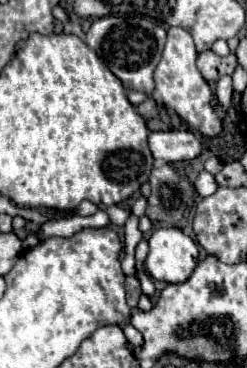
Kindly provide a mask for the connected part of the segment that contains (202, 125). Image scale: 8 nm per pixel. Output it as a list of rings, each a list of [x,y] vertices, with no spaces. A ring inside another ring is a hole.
[[[170,27],[166,47],[162,51],[162,59],[154,71],[156,89],[152,97],[156,103],[172,107],[180,115],[180,119],[184,119],[192,129],[198,129],[202,135],[216,137],[222,131],[222,123],[210,105],[212,91],[210,91],[210,85],[200,75],[200,71],[196,69],[196,57],[198,57],[198,51],[194,47],[192,35],[182,27]]]

